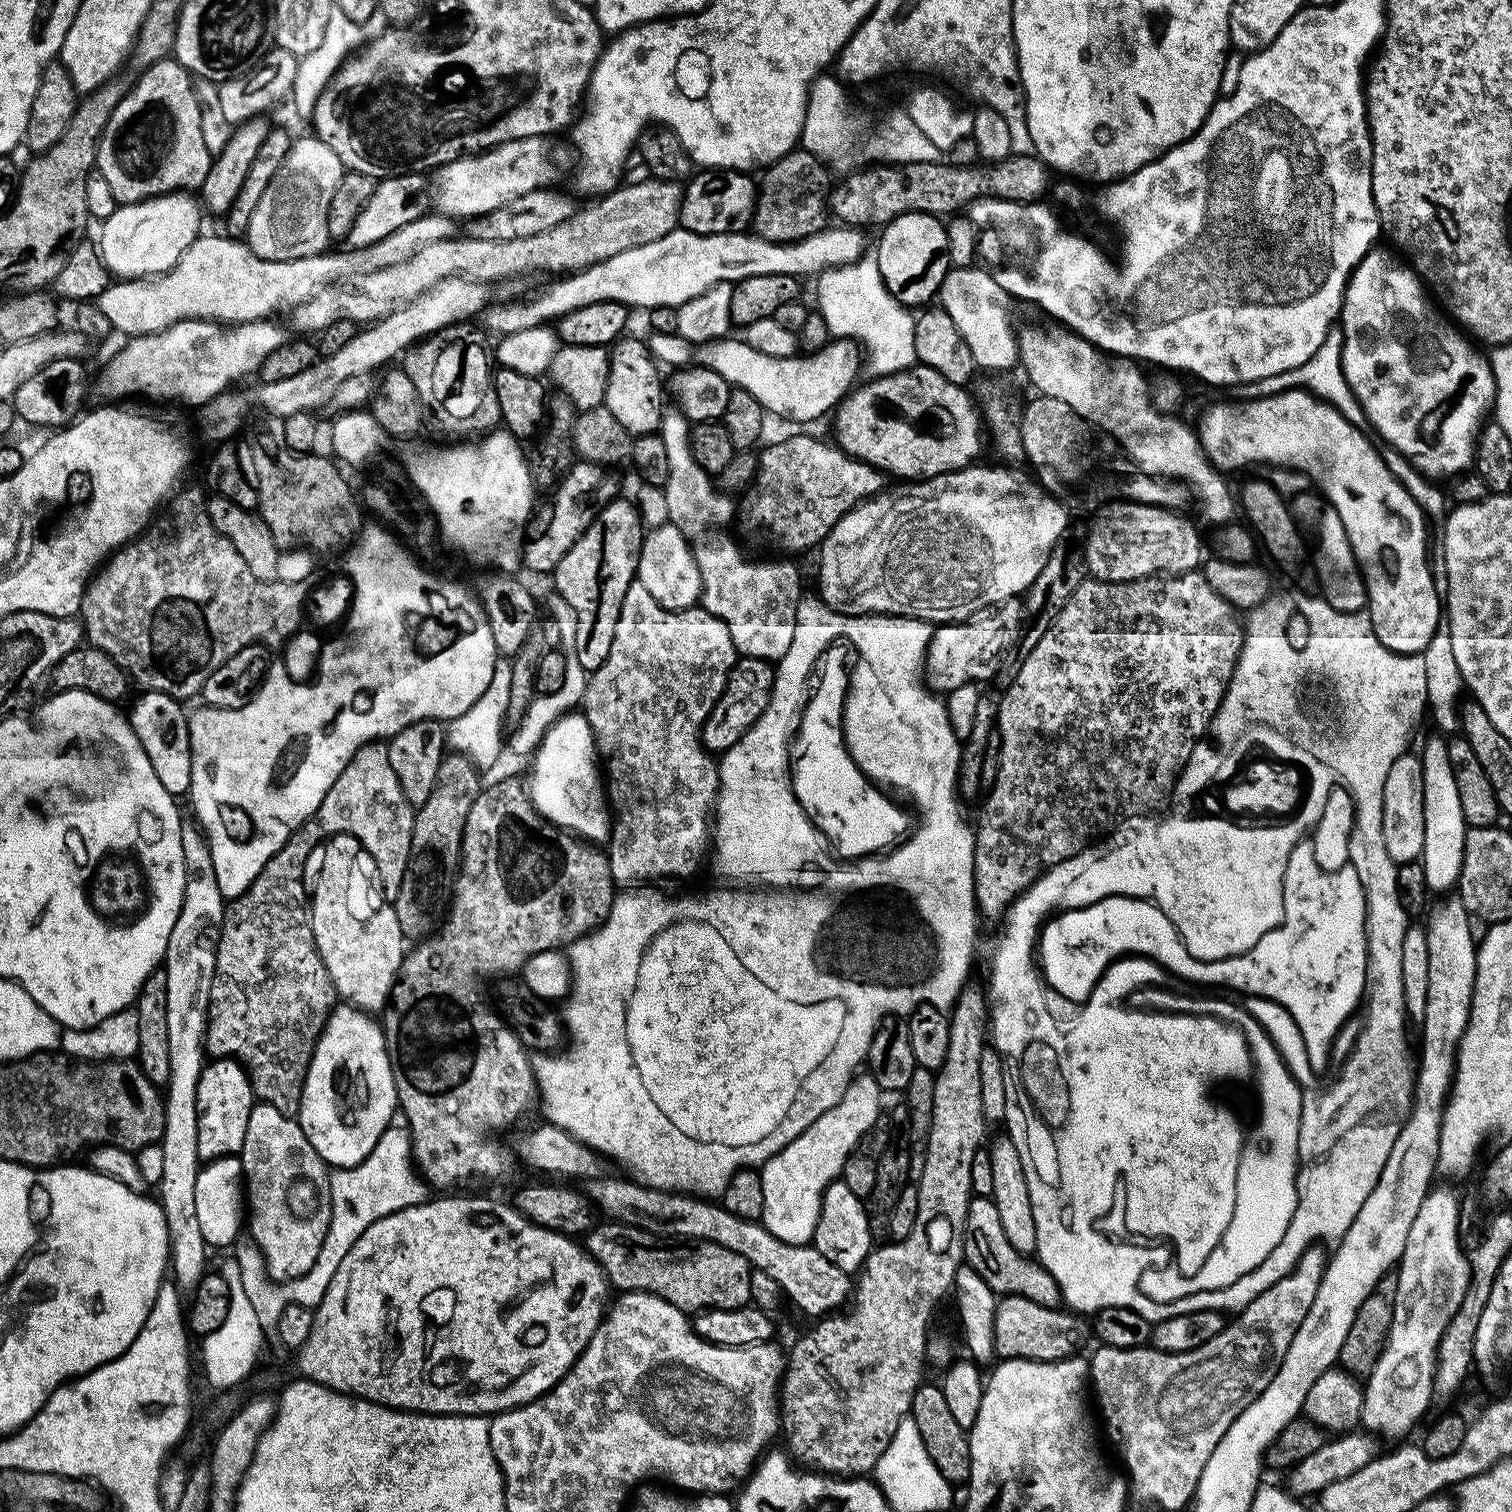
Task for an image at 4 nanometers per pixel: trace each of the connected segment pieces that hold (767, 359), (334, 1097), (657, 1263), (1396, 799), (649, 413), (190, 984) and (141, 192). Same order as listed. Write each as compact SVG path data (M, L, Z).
M721 338L699 345L694 352L695 363L722 374L733 389L748 392L765 413L772 415L773 412L788 420L816 420L828 411L829 415L857 383L860 368L862 372L862 352L855 340L836 338L826 347L815 349L808 357L797 354L782 358L752 349L744 338L732 339Z
M340 1004L333 1009L328 1017L319 1039L316 1041L315 1050L312 1052L311 1062L308 1064L307 1077L304 1080L303 1094L300 1096L300 1109L296 1115L296 1121L301 1130L306 1134L307 1141L314 1146L314 1150L324 1163L332 1168L353 1168L367 1158L378 1142L378 1138L392 1123L392 1116L398 1108L397 1088L394 1086L392 1063L389 1062L388 1045L385 1042L383 1027L376 1024L371 1015L361 1009L356 1009L349 1004Z
M604 1222L604 1225L593 1227L587 1233L587 1251L593 1260L604 1270L609 1285L620 1292L638 1291L650 1292L670 1302L676 1309L685 1314L698 1314L707 1309L737 1310L745 1307L751 1301L751 1273L752 1267L746 1258L717 1243L704 1241L689 1241L683 1243L680 1251L658 1251L654 1249L656 1238L650 1233L638 1230L637 1227L628 1227L625 1224Z
M1401 751L1390 766L1384 783L1384 809L1378 814L1380 835L1384 837L1386 854L1397 866L1419 861L1426 842L1426 818L1424 817L1424 779L1420 756Z
M617 339L610 352L612 369L608 375L603 407L608 408L614 418L618 418L618 423L628 431L629 436L651 436L659 429L664 416L666 384L660 381L660 372L656 369L658 364L649 351L649 345L643 339L624 339Z
M181 823L180 833L182 834L182 854L186 862L186 870L188 871L188 881L186 882L186 890L184 891L184 906L178 914L178 922L174 922L174 926L170 930L170 938L168 945L164 951L164 959L162 961L162 971L166 974L166 1026L168 1027L168 1037L170 1038L170 1078L166 1085L166 1095L164 1096L164 1134L160 1137L158 1143L162 1150L162 1178L158 1185L158 1203L164 1209L164 1217L166 1218L166 1226L168 1227L168 1242L170 1245L170 1272L174 1277L174 1283L181 1293L191 1294L196 1291L198 1282L206 1275L206 1267L204 1268L204 1251L206 1245L202 1238L202 1230L198 1230L198 1214L194 1210L194 1182L198 1180L198 1174L202 1167L202 1161L198 1154L198 1078L202 1074L206 1063L206 1033L208 1030L208 1003L210 1002L210 990L214 982L216 974L216 942L220 939L220 927L224 924L224 914L226 911L225 897L220 895L220 887L216 881L216 871L212 865L212 855L208 849L208 845L202 835L201 829L195 823Z
M165 58L159 60L158 63L147 65L143 69L143 76L139 80L136 88L125 93L123 99L120 100L115 110L111 112L110 121L108 121L106 130L103 131L103 136L99 142L99 149L96 151L96 170L97 173L106 178L109 182L110 192L114 195L116 202L119 205L134 204L147 200L152 197L169 194L177 190L198 190L201 189L203 182L207 178L209 170L212 168L213 157L208 152L208 148L204 146L204 139L202 135L202 104L200 103L196 92L195 83L187 69L181 67L179 63L172 58Z

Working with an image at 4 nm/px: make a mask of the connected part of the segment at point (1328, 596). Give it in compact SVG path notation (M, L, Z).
M1312 492L1291 497L1290 507L1297 525L1303 529L1310 541L1310 555L1314 561L1319 591L1324 601L1334 606L1334 610L1363 612L1368 602L1368 591L1364 585L1364 577L1360 575L1360 566L1356 563L1354 550L1350 546L1346 526L1342 526L1338 510L1334 510L1334 506L1329 504L1323 495Z

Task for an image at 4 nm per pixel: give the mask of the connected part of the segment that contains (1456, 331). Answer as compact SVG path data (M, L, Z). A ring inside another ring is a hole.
M1374 246L1358 262L1358 266L1352 271L1352 277L1348 280L1348 285L1344 291L1344 305L1340 307L1340 318L1338 327L1344 331L1344 349L1342 350L1342 364L1348 385L1354 390L1360 405L1364 407L1364 413L1368 415L1368 423L1374 429L1380 431L1380 436L1385 440L1389 449L1395 449L1416 468L1417 472L1427 478L1434 476L1456 476L1459 472L1464 472L1473 467L1476 459L1476 442L1482 431L1482 425L1485 423L1484 415L1493 411L1496 403L1496 379L1492 373L1492 365L1489 357L1479 352L1471 339L1464 340L1465 333L1459 327L1453 326L1439 311L1428 305L1430 301L1429 293L1426 291L1426 285L1411 267L1395 251L1387 252L1381 246Z

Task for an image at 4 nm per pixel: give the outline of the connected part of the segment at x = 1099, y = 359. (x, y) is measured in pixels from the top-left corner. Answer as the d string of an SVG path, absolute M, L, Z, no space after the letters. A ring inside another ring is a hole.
M1028 328L1018 336L1018 360L1024 363L1024 372L1030 383L1036 387L1035 391L1041 396L1058 398L1058 402L1066 402L1070 410L1080 415L1081 421L1095 426L1101 433L1107 434L1127 455L1131 463L1147 476L1157 478L1171 478L1176 482L1183 482L1190 489L1191 495L1200 499L1204 507L1204 516L1215 526L1229 523L1234 512L1234 492L1228 489L1223 475L1209 462L1204 455L1199 439L1180 420L1171 420L1167 411L1161 410L1148 397L1148 384L1144 376L1135 368L1137 365L1131 359L1120 358L1117 364L1107 364L1105 357L1097 347L1072 332L1039 332L1036 328Z

